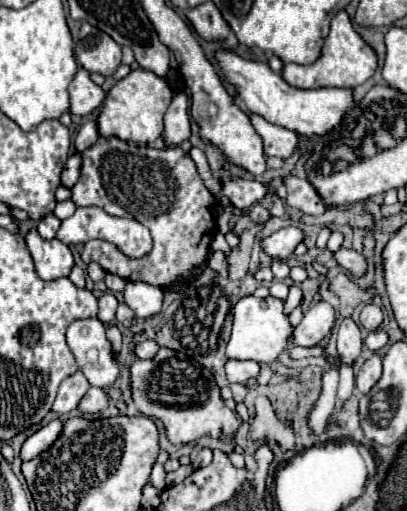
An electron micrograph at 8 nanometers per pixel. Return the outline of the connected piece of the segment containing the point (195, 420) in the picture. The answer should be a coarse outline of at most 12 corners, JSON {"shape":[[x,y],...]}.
{"shape":[[161,347],[131,365],[137,411],[173,445],[235,441],[213,373]]}

